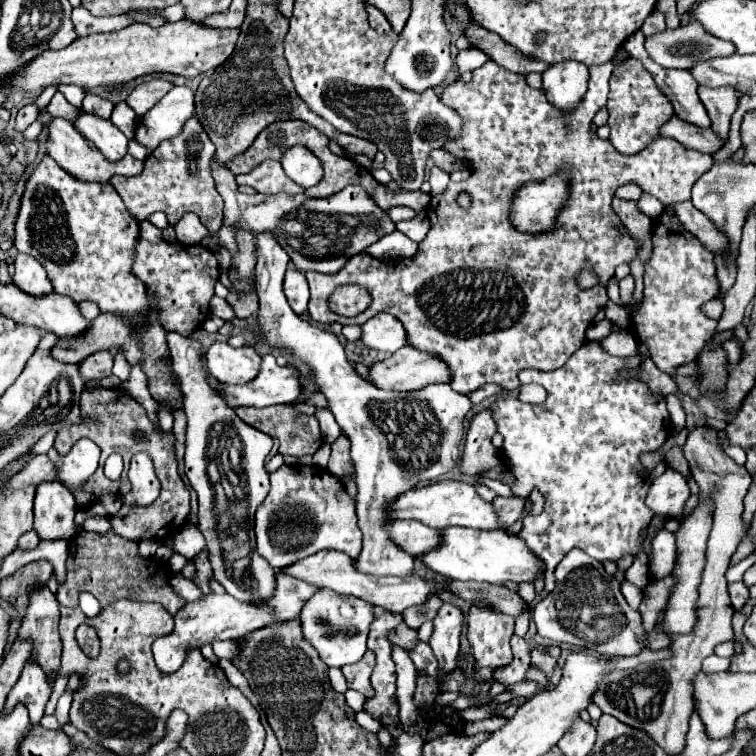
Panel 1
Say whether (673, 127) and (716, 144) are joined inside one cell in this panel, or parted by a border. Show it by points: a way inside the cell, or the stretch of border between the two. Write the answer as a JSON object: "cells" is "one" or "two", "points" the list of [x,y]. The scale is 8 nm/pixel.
{"cells":"one","points":[[695,141]]}

